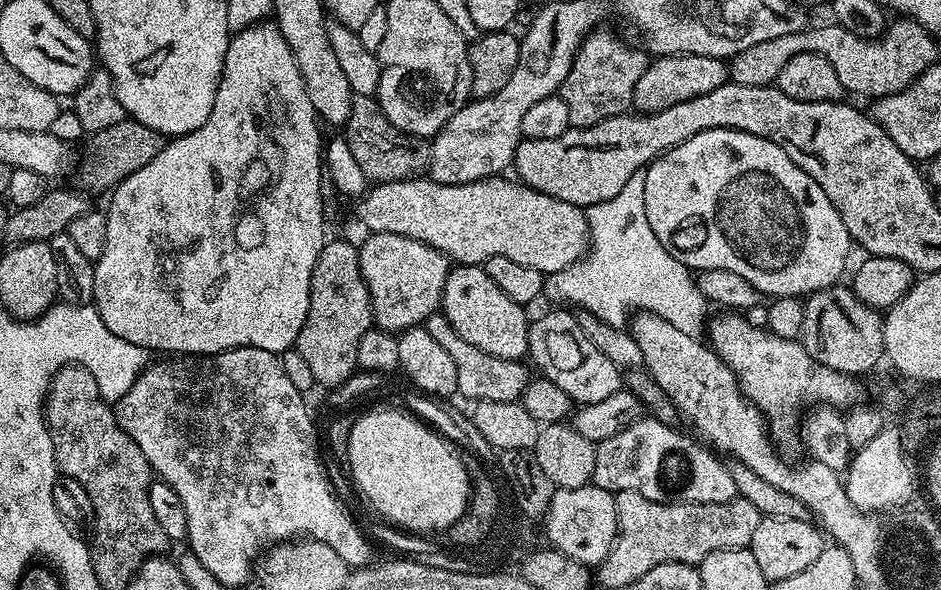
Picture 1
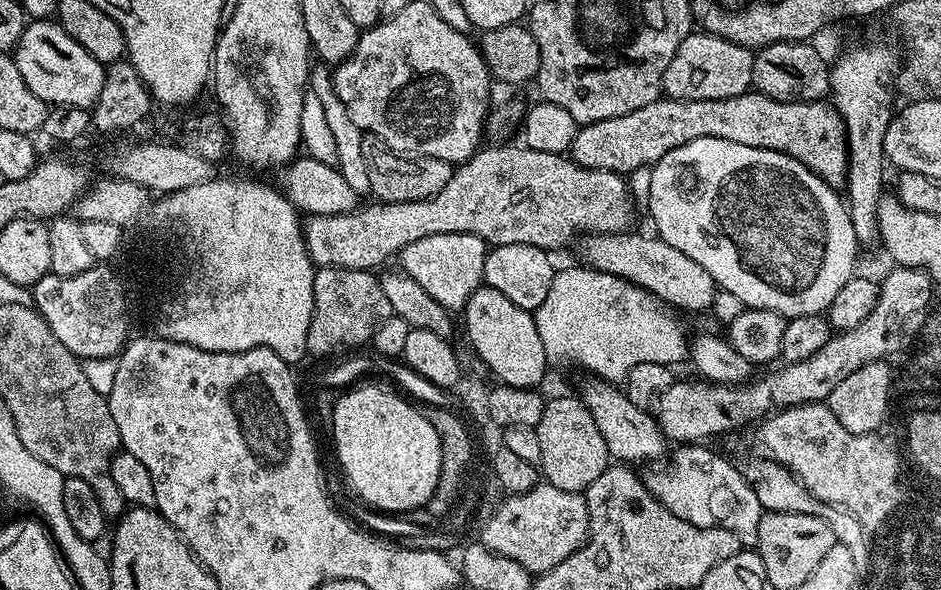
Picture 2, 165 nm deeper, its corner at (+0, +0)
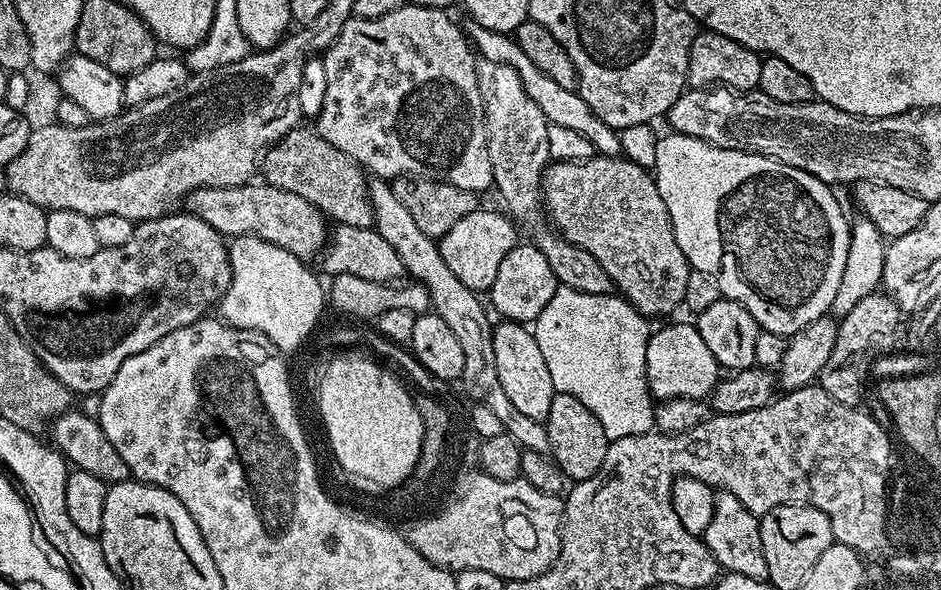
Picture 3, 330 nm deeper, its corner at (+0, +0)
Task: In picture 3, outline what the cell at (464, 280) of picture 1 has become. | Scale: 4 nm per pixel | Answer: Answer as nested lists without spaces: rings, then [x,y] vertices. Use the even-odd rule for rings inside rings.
[[[501,319],[499,323],[492,330],[494,366],[498,366],[498,382],[502,382],[502,390],[506,390],[510,402],[514,402],[514,407],[526,414],[526,418],[547,421],[550,402],[554,402],[556,391],[554,382],[550,382],[550,369],[542,359],[542,350],[538,350],[535,331],[515,320]]]

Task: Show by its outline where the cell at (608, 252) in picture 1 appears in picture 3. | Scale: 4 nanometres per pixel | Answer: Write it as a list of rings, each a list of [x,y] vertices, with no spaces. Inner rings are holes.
[[[563,286],[557,287],[554,298],[546,302],[546,310],[542,310],[534,322],[538,350],[542,350],[542,359],[550,369],[550,382],[554,382],[554,390],[578,398],[578,402],[582,402],[582,406],[586,406],[586,410],[602,422],[602,430],[606,430],[609,442],[630,438],[634,434],[646,434],[654,428],[653,409],[640,408],[640,404],[650,400],[648,379],[644,376],[650,335],[648,324],[649,321],[641,316],[638,309],[619,294],[582,294]]]

